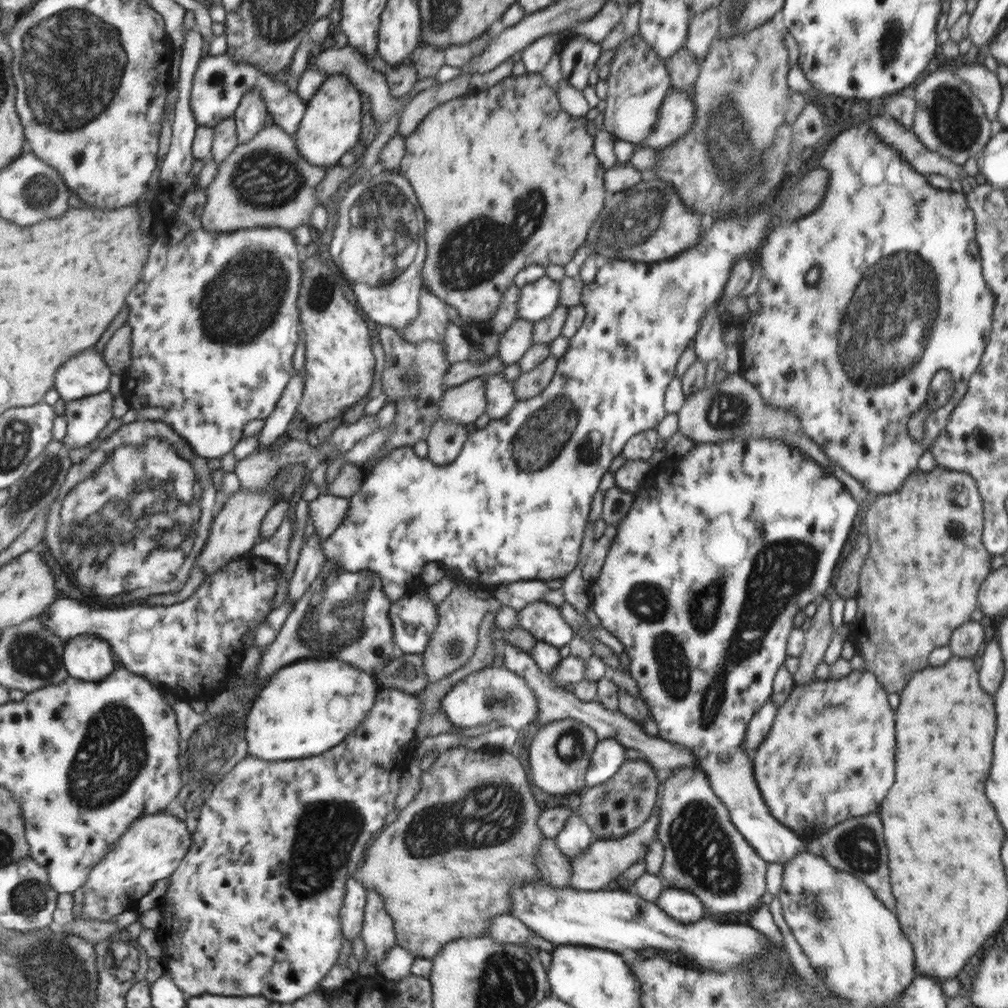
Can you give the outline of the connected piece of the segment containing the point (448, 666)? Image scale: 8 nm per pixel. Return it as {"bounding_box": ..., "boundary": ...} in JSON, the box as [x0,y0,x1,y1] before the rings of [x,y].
{"bounding_box":[421,582,500,683],"boundary":[[[460,582],[450,590],[450,594],[436,606],[437,623],[433,630],[423,653],[421,668],[427,676],[427,683],[440,682],[445,676],[452,674],[453,671],[461,669],[474,656],[477,648],[478,632],[482,620],[485,618],[487,610],[493,618],[500,610],[500,603],[493,598],[485,601],[477,599],[473,594],[473,587]]]}

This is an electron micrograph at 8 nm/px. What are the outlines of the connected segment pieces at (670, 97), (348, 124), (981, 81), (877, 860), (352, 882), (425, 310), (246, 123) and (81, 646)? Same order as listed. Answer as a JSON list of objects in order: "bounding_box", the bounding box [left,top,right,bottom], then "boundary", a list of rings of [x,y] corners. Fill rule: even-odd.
[{"bounding_box":[634,91,694,149],"boundary":[[[667,91],[665,99],[657,109],[656,120],[649,135],[634,146],[635,149],[661,149],[672,144],[688,132],[692,124],[694,107],[689,92]]]},{"bounding_box":[295,74,359,167],"boundary":[[[345,74],[329,75],[322,88],[307,102],[304,120],[295,135],[296,146],[301,156],[309,160],[312,166],[333,167],[345,156],[349,148],[357,142],[359,134],[359,94],[349,84]]]},{"bounding_box":[954,64,1002,136],"boundary":[[[983,64],[962,65],[954,71],[971,92],[981,101],[982,108],[992,124],[992,136],[1002,130],[996,122],[995,114],[1001,102],[1001,85],[996,74],[987,71]]]},{"bounding_box":[805,813,895,908],"boundary":[[[876,813],[851,817],[837,823],[835,827],[829,828],[827,832],[821,833],[821,836],[805,844],[805,852],[824,857],[840,872],[853,873],[853,876],[859,877],[872,889],[885,908],[895,908],[887,880],[887,848],[883,842],[883,828]]]},{"bounding_box":[340,875,367,941],"boundary":[[[352,875],[345,880],[345,902],[340,910],[342,928],[345,940],[352,941],[360,935],[364,924],[364,905],[367,903],[367,893],[359,881]]]},{"bounding_box":[401,286,449,348],"boundary":[[[421,286],[417,298],[417,315],[407,322],[407,326],[401,332],[405,340],[412,341],[413,344],[433,340],[445,348],[447,324],[449,318],[445,316],[445,304],[425,286]]]},{"bounding_box":[235,88,267,145],"boundary":[[[259,88],[249,90],[243,96],[235,117],[239,143],[243,145],[255,138],[265,128],[267,117],[267,104],[263,100],[263,94],[259,92]]]},{"bounding_box":[65,635,117,682],"boundary":[[[79,635],[66,644],[65,667],[70,676],[85,682],[101,682],[117,669],[112,645],[95,635]]]}]

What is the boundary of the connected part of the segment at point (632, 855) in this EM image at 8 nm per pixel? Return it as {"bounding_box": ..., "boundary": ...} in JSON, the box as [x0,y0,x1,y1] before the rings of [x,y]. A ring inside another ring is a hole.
{"bounding_box":[569,806,659,891],"boundary":[[[655,806],[651,810],[651,815],[641,826],[634,828],[621,838],[611,840],[595,841],[585,849],[585,852],[575,857],[569,857],[571,877],[569,877],[569,887],[581,891],[596,891],[605,888],[608,882],[615,879],[618,874],[625,871],[634,863],[642,860],[647,852],[647,845],[657,838],[657,823],[659,808]]]}

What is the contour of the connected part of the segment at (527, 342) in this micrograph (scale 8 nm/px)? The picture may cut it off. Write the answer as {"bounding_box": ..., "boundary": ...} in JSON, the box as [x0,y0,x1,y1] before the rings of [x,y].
{"bounding_box":[495,318,533,365],"boundary":[[[517,318],[513,320],[503,331],[503,335],[499,336],[495,356],[504,365],[517,362],[532,344],[531,331],[533,331],[533,322]]]}

